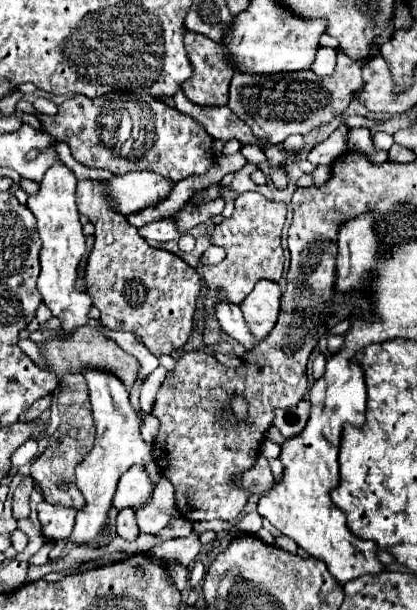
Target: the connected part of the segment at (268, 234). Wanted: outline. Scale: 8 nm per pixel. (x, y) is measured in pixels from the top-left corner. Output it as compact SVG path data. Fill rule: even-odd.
M243 193L235 199L235 211L229 219L223 219L213 231L213 245L221 245L227 251L223 263L203 267L203 279L209 287L207 293L207 311L205 311L205 333L203 343L215 345L221 341L219 323L213 309L213 293L215 289L223 291L225 297L233 303L241 303L255 287L257 281L269 279L279 281L283 273L283 249L281 249L281 229L287 217L285 203L275 203L263 199L259 193Z

